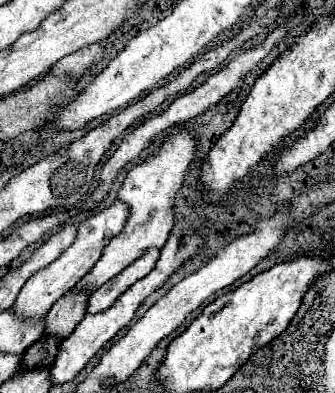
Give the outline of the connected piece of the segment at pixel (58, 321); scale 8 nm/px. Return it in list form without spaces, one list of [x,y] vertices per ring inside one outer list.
[[[70,291],[64,297],[60,297],[60,301],[52,305],[52,309],[44,319],[44,335],[58,339],[70,337],[76,325],[84,319],[86,305],[88,305],[88,297],[84,297],[84,293],[80,291],[76,293]]]

